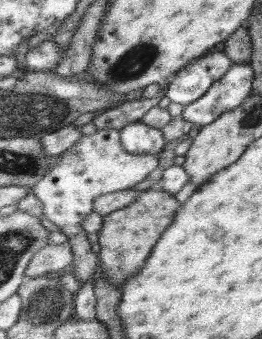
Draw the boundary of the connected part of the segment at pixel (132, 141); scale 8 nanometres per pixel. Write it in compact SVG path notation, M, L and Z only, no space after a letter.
M130 123L121 129L122 147L135 156L151 156L160 153L166 142L160 130L142 124Z

